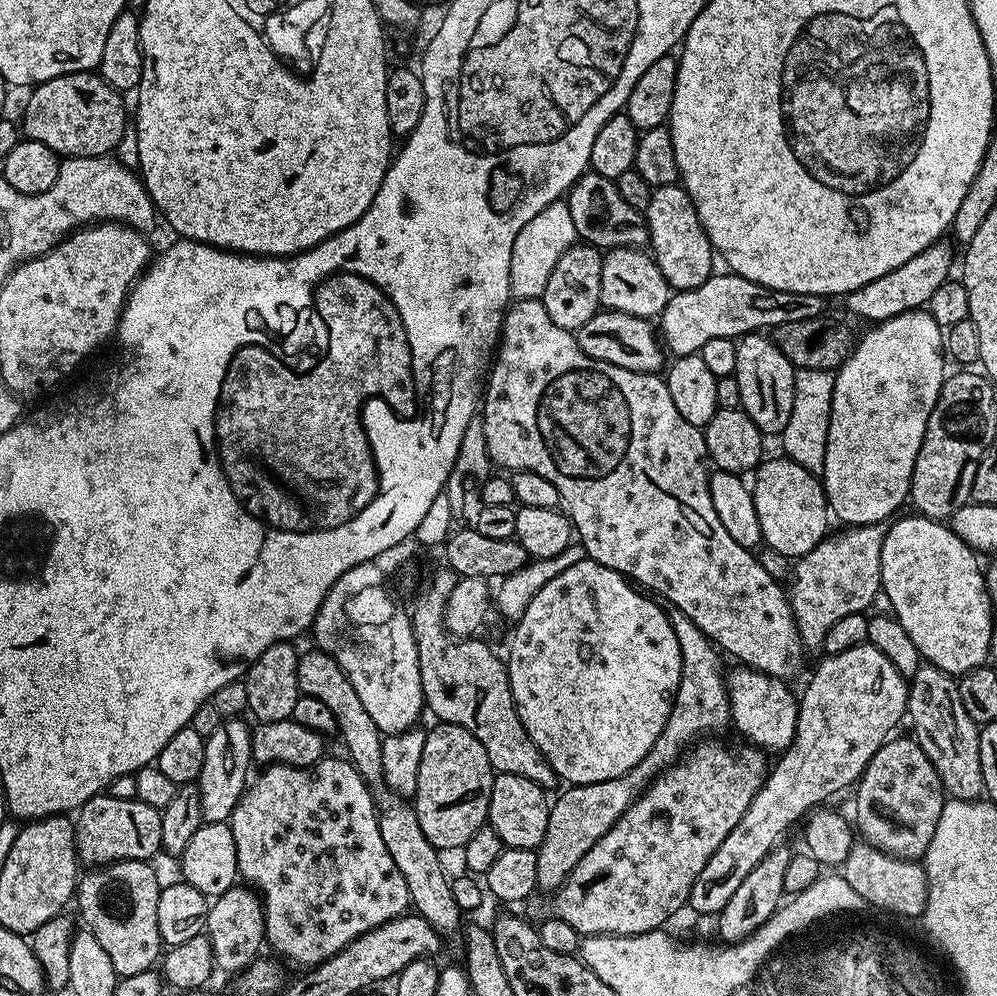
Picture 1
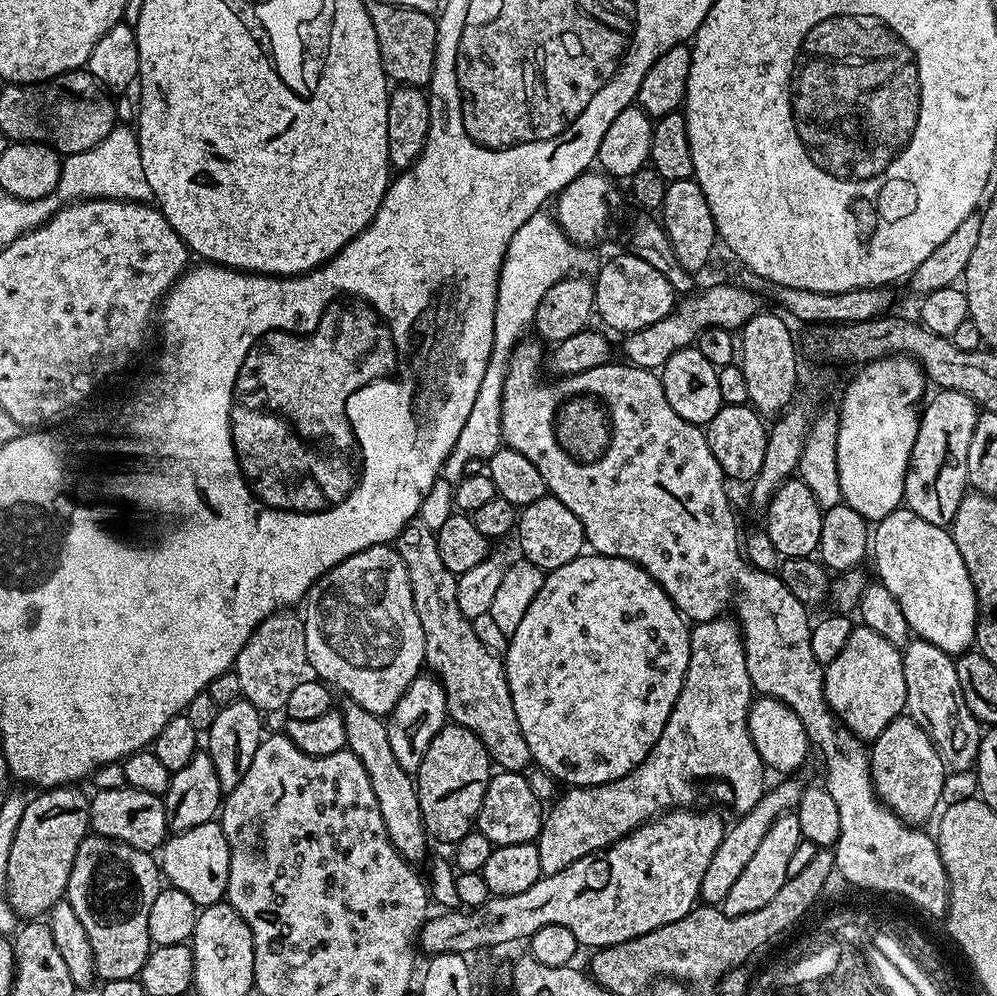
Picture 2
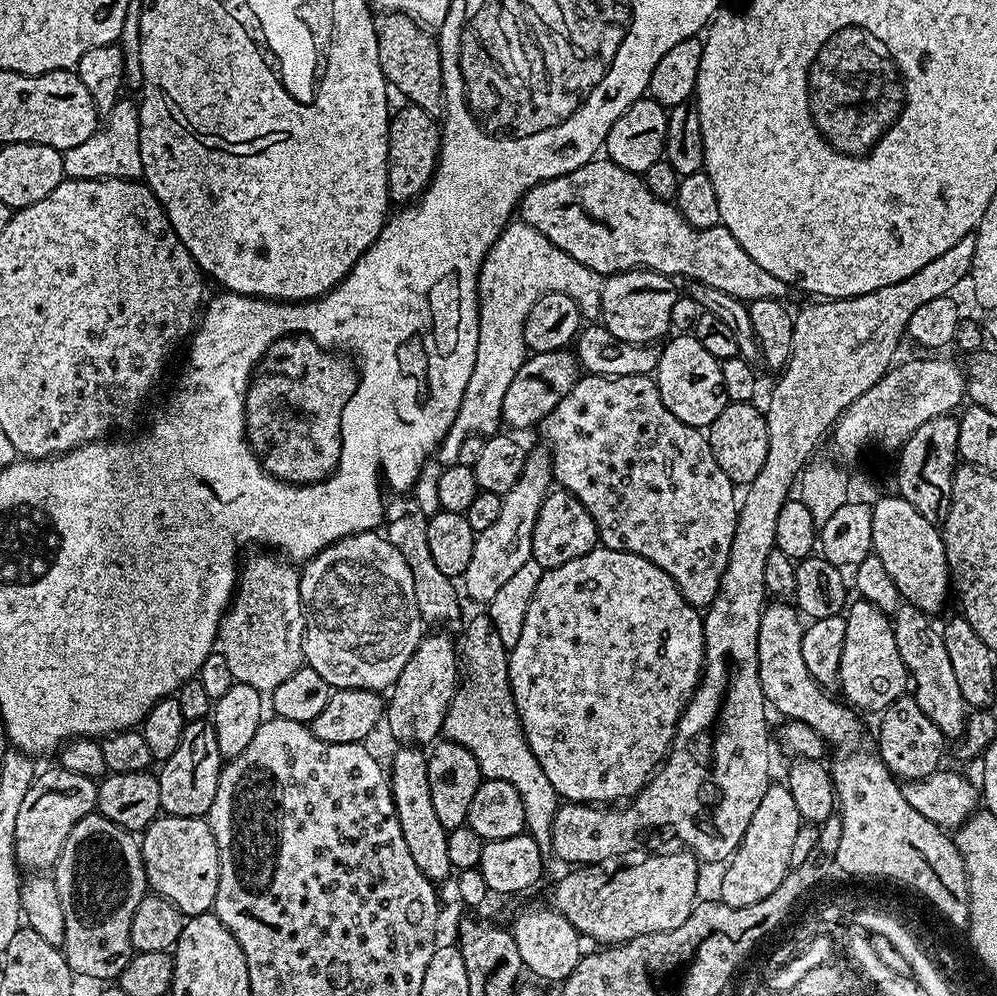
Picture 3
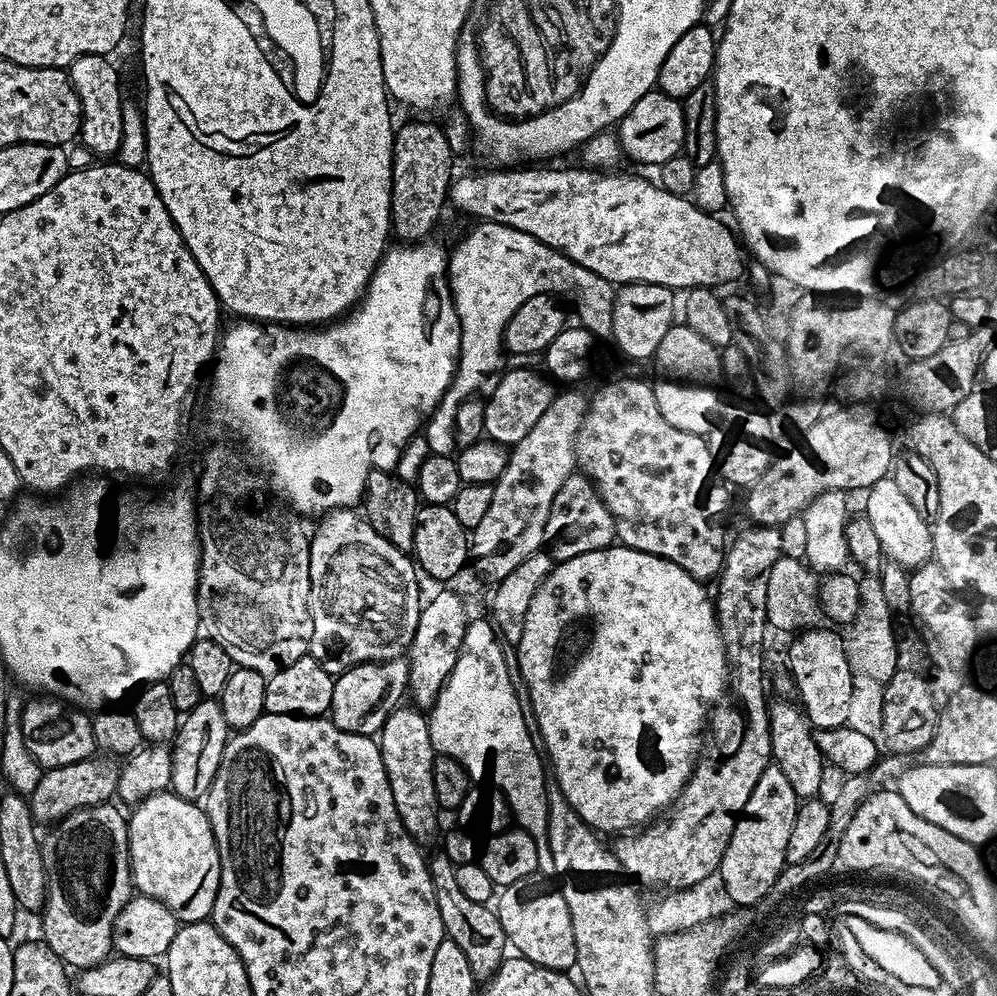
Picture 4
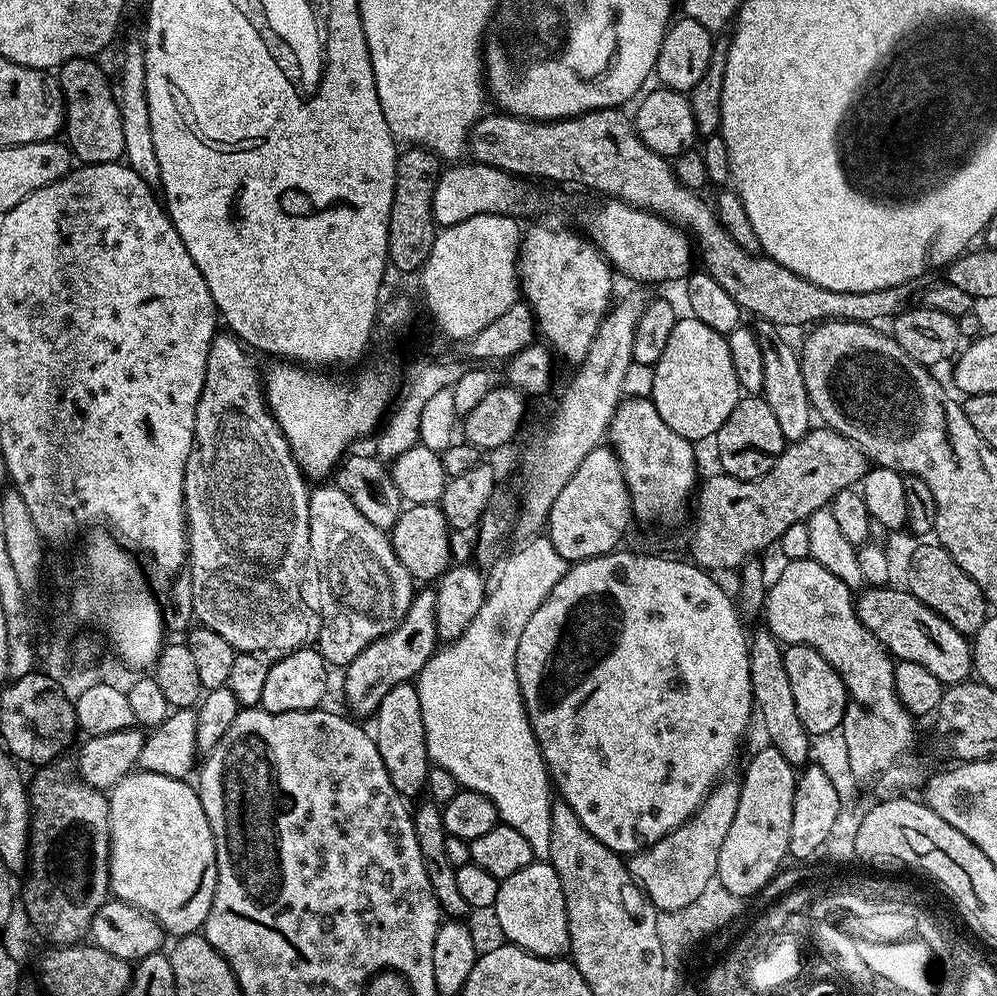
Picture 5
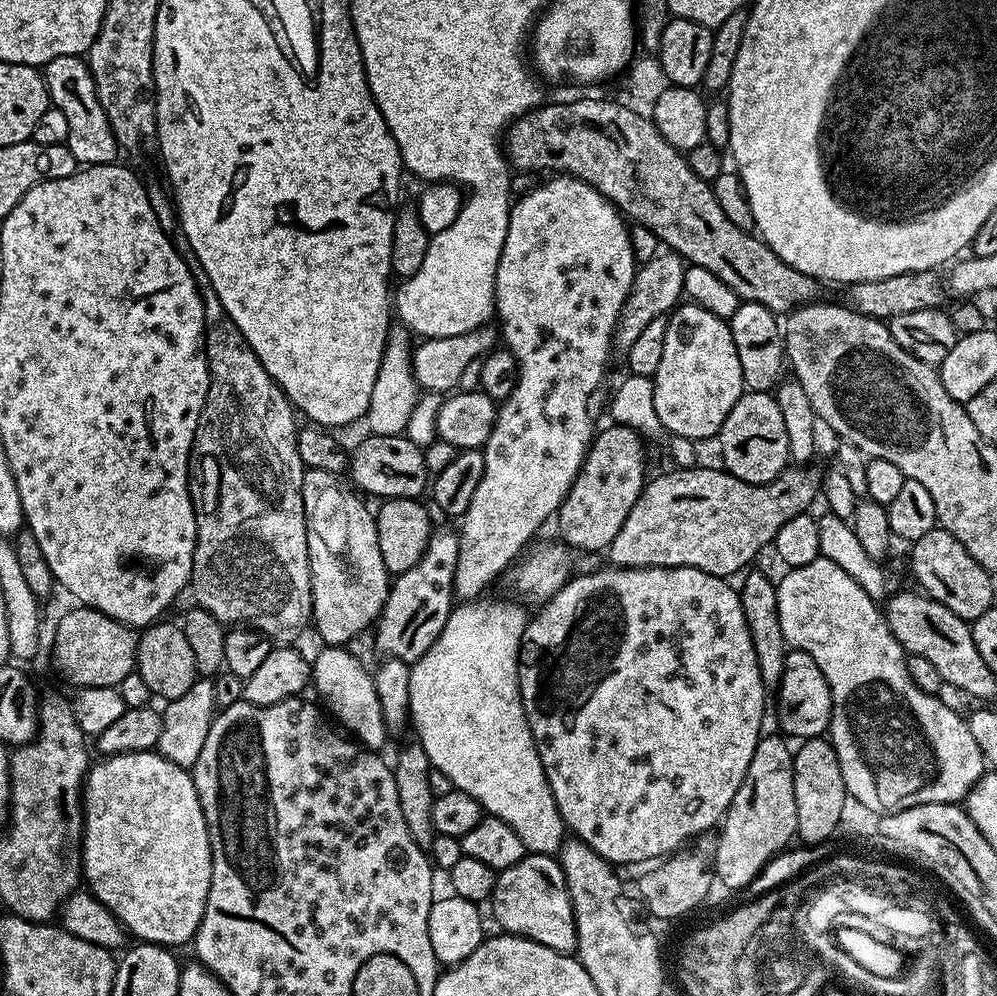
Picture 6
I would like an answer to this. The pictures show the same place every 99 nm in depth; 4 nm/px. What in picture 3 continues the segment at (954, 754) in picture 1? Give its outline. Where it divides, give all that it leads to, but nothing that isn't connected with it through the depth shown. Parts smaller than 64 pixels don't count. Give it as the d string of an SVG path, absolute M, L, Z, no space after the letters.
M902 602L893 613L895 641L902 662L906 665L912 683L912 695L922 712L934 722L947 739L956 740L963 735L968 707L955 680L950 658L941 631L934 628L927 613L913 604Z

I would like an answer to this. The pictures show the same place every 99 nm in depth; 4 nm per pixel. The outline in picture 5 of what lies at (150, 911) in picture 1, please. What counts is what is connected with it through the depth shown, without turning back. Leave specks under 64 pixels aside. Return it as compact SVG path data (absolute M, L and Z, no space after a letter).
M60 763L41 767L36 785L33 783L30 788L30 804L36 813L34 835L30 840L30 867L26 872L28 881L24 884L22 895L33 929L56 946L81 943L91 933L94 914L110 899L108 855L112 852L112 831L108 825L109 797L103 791L91 788L78 778L73 769L71 772Z

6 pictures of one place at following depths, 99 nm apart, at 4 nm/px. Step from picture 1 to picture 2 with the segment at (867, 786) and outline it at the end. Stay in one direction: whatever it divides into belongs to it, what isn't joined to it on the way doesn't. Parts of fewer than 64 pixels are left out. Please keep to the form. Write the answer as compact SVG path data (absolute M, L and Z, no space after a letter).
M902 714L894 718L890 726L886 726L886 730L871 741L870 763L876 797L899 820L913 826L924 826L932 815L932 819L937 815L940 799L944 796L946 765L926 730L912 717Z

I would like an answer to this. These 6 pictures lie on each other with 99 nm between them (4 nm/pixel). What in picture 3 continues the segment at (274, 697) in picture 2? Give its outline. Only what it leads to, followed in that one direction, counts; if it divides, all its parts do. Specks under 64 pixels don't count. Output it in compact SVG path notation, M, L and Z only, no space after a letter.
M276 554L264 555L268 556L250 557L239 569L239 591L220 619L218 650L230 666L233 681L271 694L305 663L305 616L297 565Z

